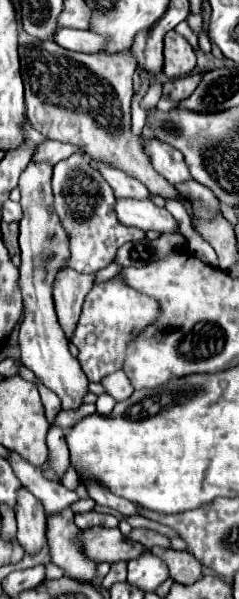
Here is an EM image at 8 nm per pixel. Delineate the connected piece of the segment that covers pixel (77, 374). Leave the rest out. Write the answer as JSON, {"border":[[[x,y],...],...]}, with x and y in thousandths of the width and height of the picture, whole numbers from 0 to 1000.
{"border":[[[134,269],[84,292],[84,342],[92,366],[84,376],[84,416],[92,416],[92,446],[84,446],[84,482],[100,496],[100,536],[84,546],[75,573],[92,583],[92,606],[151,623],[151,629],[251,663],[259,683],[326,683],[351,659],[368,656],[368,633],[326,609],[326,599],[285,586],[285,566],[243,539],[226,503],[218,503],[218,472],[234,456],[276,446],[285,436],[285,392],[259,382],[251,366],[218,346],[218,275]]]}

